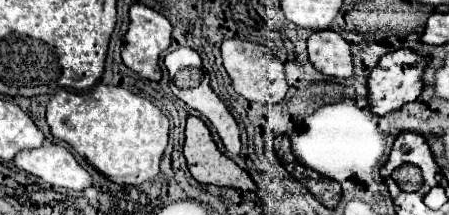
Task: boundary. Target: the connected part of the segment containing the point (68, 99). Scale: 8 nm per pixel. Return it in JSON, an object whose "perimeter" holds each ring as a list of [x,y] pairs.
{"perimeter":[[[99,83],[93,91],[67,91],[59,89],[47,103],[47,123],[51,133],[69,143],[83,159],[87,159],[99,173],[119,185],[139,185],[153,179],[159,173],[159,161],[169,139],[169,121],[151,101],[115,85]]]}

